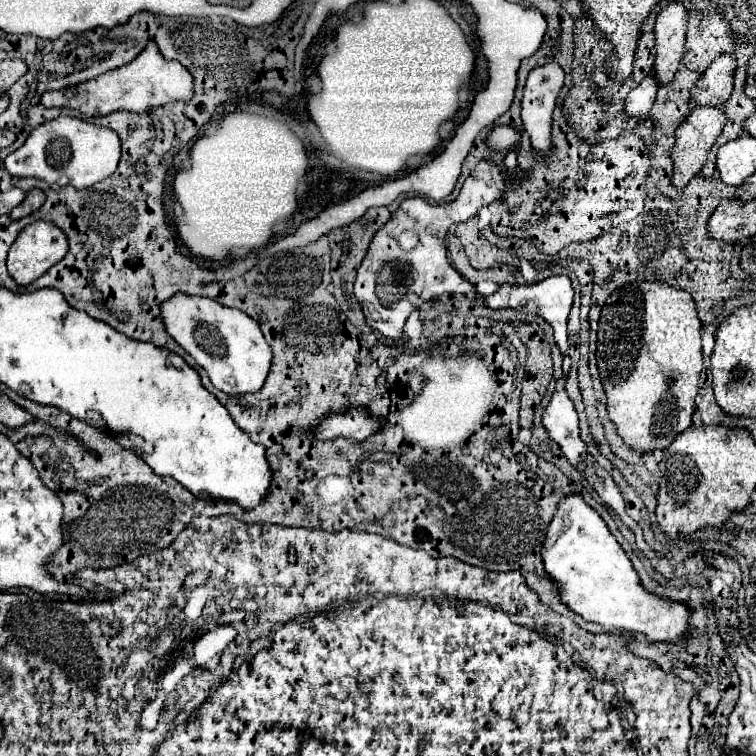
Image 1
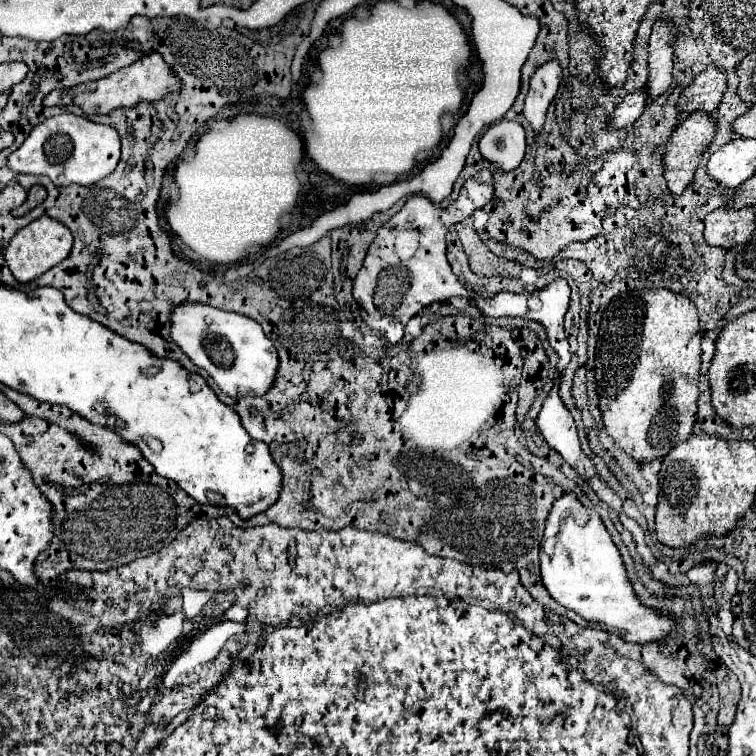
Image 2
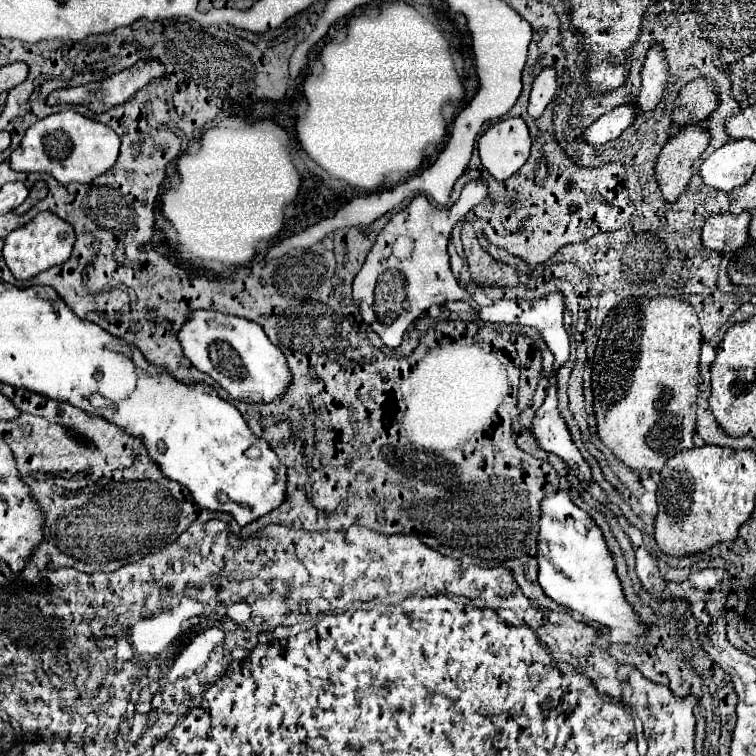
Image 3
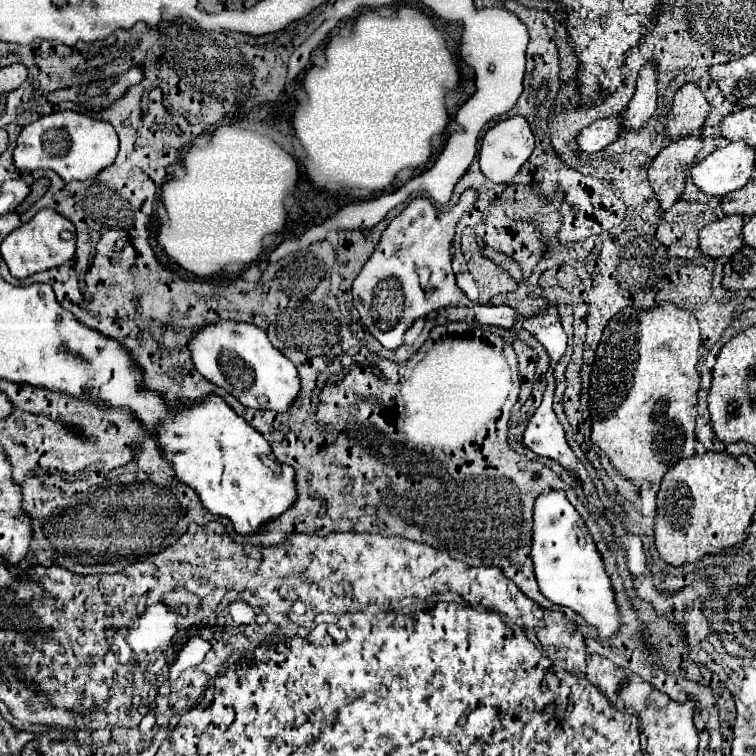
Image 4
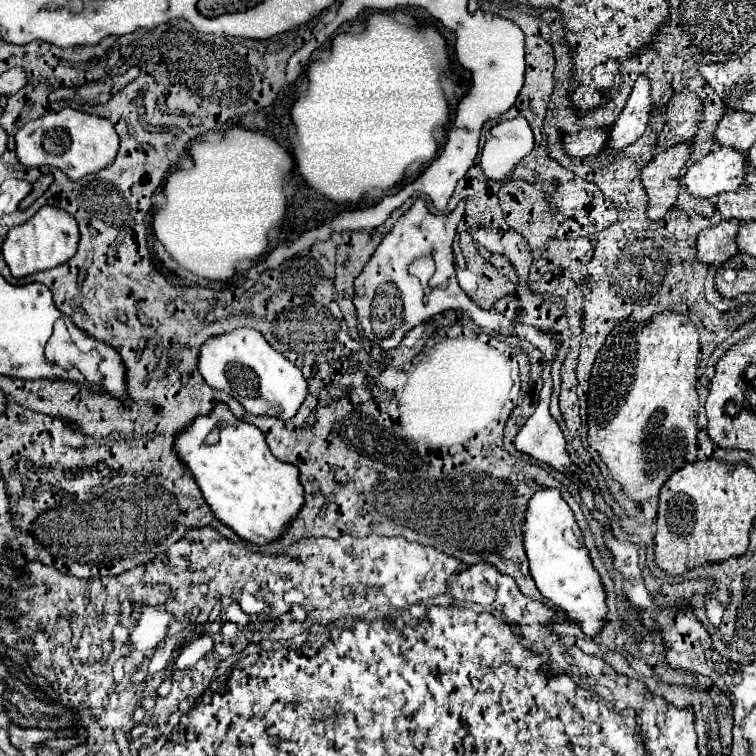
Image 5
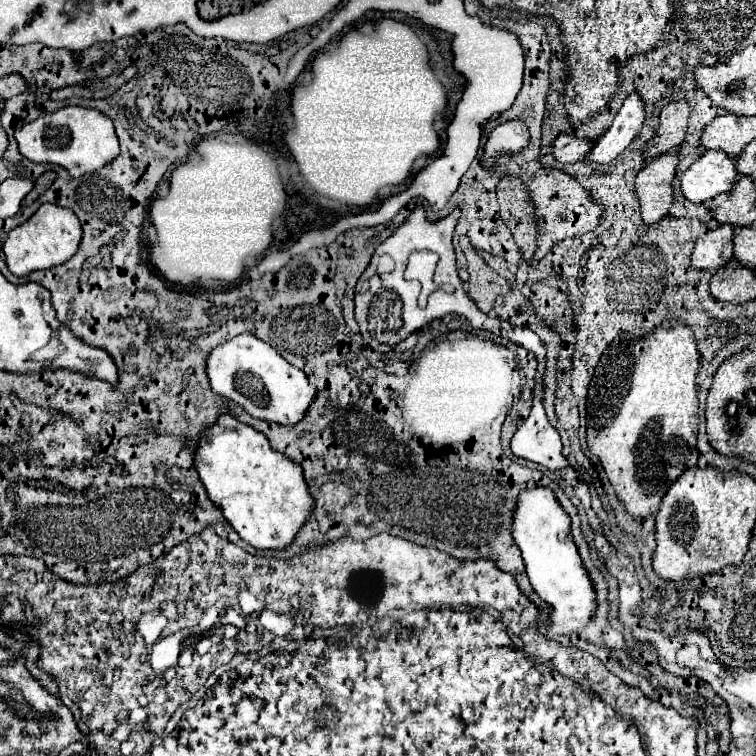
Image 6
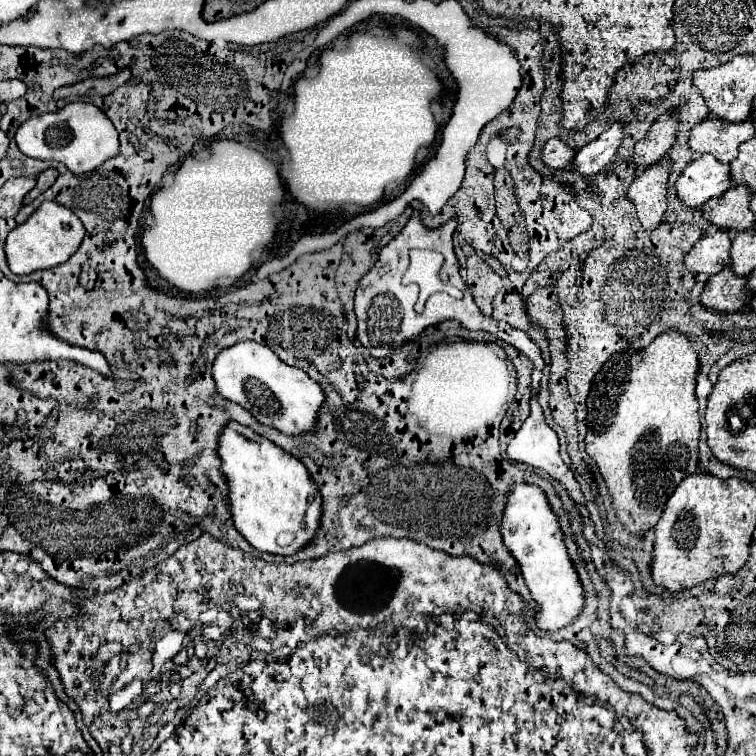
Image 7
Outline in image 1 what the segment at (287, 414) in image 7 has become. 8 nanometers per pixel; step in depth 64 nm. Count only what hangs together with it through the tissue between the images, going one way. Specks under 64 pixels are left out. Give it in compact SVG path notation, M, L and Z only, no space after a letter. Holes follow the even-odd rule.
M176 294L162 306L166 332L202 366L212 384L226 394L258 392L268 376L272 364L272 348L264 340L264 334L248 314L226 308L210 298Z

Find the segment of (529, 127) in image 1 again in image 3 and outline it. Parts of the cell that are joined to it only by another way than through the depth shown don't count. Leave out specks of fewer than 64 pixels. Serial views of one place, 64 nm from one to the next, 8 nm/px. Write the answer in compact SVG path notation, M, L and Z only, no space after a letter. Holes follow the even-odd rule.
M544 68L544 72L534 80L528 112L534 118L538 118L544 112L544 108L548 106L548 102L552 100L554 92L556 92L556 72L554 72L554 68Z

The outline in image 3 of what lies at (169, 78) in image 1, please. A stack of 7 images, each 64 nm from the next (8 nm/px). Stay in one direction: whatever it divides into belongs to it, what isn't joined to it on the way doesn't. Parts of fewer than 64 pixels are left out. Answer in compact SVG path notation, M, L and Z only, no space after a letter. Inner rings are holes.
M140 60L140 62L134 64L132 68L122 70L122 72L118 72L118 74L114 74L114 76L102 80L102 82L90 82L88 86L56 90L56 92L52 92L52 94L48 96L46 102L48 102L50 106L54 106L54 104L84 104L84 106L88 106L88 108L94 110L94 112L106 112L106 110L112 108L112 106L120 106L120 104L128 102L128 100L136 94L136 90L140 90L140 88L146 86L152 78L162 76L162 74L164 74L164 68L162 68L162 64L160 64L158 60L152 60L152 62Z

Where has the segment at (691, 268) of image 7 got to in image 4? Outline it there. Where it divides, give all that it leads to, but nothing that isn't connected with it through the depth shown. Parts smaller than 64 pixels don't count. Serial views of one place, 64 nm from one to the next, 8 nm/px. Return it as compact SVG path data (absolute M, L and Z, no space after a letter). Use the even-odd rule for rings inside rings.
M724 216L722 220L714 220L712 224L704 226L698 234L700 250L714 260L724 256L730 258L742 248L742 226L742 216Z

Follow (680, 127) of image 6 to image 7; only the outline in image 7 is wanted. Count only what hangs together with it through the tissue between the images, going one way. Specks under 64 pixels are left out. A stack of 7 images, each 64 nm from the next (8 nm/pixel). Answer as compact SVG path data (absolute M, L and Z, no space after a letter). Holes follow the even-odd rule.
M668 114L660 116L652 124L648 134L632 150L632 160L634 160L636 168L640 168L640 166L646 168L646 166L662 160L666 156L666 152L672 148L676 130L678 130L676 116L668 116Z

